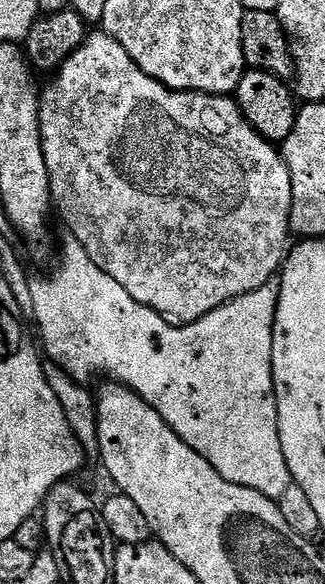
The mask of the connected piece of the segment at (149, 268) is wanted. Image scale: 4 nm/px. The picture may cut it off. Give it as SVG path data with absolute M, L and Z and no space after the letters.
M105 33L87 34L86 39L69 57L62 62L56 72L58 80L50 83L40 95L38 120L42 126L42 148L44 161L48 165L50 197L56 211L62 214L69 234L96 261L116 285L124 288L124 293L140 305L152 309L173 327L187 327L200 321L217 307L232 303L271 282L270 278L279 274L288 254L288 244L292 239L290 229L290 209L292 207L292 185L286 160L279 148L263 137L242 115L237 102L224 95L199 95L196 91L174 91L160 81L148 77L124 53L124 47Z

